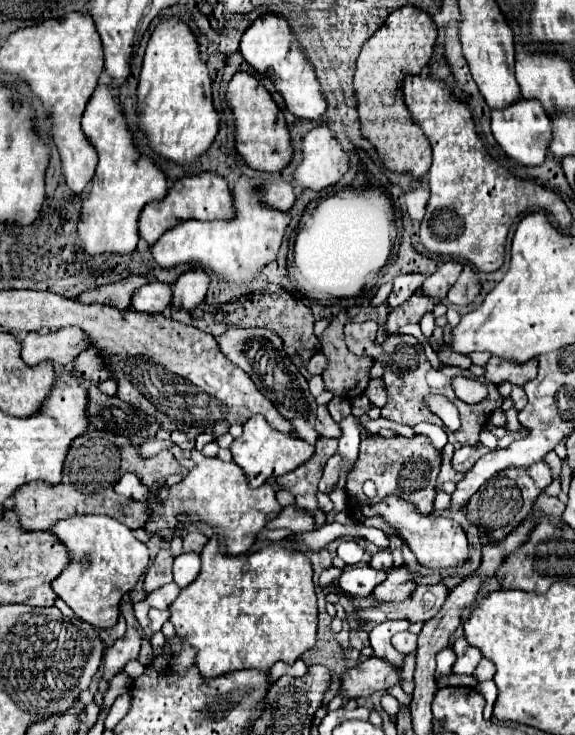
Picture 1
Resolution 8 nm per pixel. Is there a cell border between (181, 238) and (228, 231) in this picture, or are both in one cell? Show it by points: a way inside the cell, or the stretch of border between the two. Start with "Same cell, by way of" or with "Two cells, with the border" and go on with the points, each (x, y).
Same cell, by way of (179, 248)

